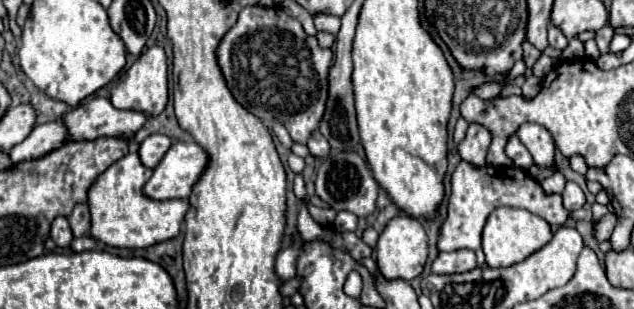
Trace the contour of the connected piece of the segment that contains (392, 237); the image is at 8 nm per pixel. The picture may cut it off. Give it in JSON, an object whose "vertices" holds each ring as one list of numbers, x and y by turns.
{"vertices":[[399,215,387,223,377,243,377,267,385,279,405,279,411,281,421,275,427,261,427,235,419,219,409,215]]}

